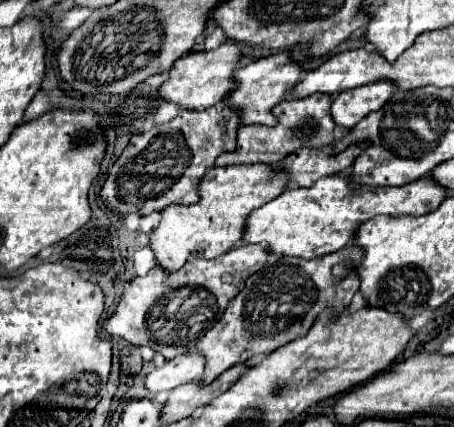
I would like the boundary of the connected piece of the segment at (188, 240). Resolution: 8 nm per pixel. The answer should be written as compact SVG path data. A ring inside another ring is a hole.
M264 163L256 165L226 165L226 167L212 167L200 181L200 201L194 205L170 205L162 211L162 233L166 235L150 235L150 245L156 251L156 261L174 271L180 269L188 253L202 253L206 259L214 259L236 245L240 245L244 237L244 221L248 219L248 213L258 209L260 205L272 201L280 193L284 193L288 185L288 177L280 173L280 169ZM172 229L190 229L184 231L184 235L176 233L172 235Z

